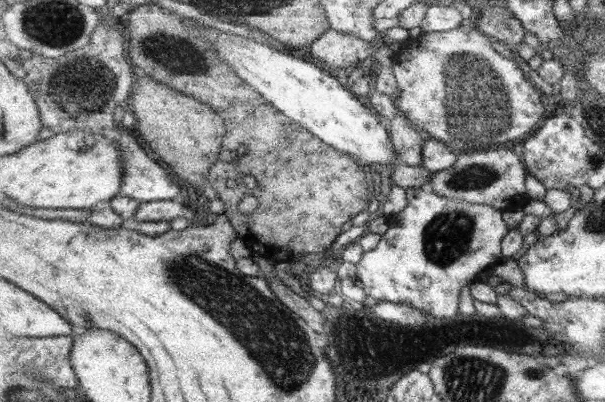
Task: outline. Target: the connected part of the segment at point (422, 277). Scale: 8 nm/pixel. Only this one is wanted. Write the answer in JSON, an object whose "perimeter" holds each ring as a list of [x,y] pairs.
{"perimeter":[[[408,188],[407,198],[408,207],[397,216],[389,217],[390,228],[378,245],[366,251],[356,265],[356,277],[364,284],[366,293],[379,301],[408,302],[436,318],[456,318],[462,287],[472,286],[486,269],[504,259],[503,240],[511,228],[505,222],[502,210],[496,207],[450,201],[427,188]]]}

